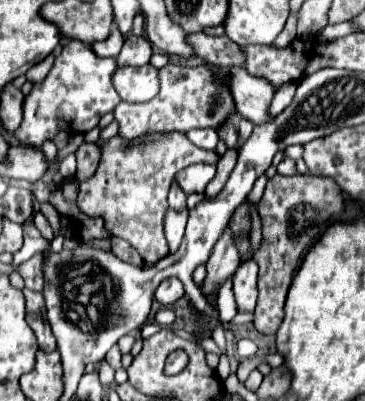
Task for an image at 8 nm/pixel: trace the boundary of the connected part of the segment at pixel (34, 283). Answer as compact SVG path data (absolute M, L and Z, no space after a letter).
M34 254L30 260L16 266L16 272L22 274L28 290L42 292L42 284L44 284L44 280L42 280L42 254Z

